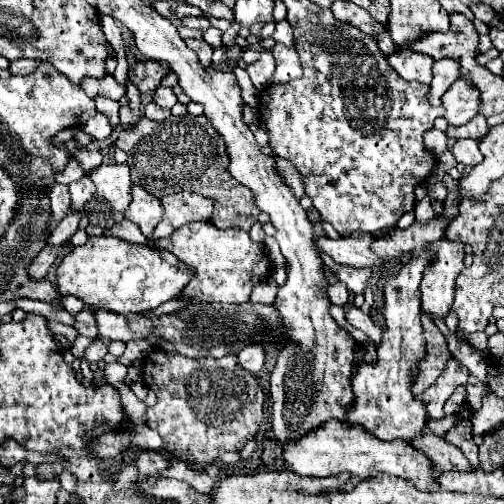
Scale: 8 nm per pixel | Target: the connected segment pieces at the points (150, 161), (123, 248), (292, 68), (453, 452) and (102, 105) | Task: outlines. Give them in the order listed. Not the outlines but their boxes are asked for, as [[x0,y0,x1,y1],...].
[[116,115,260,231],[56,237,192,313],[272,43,302,83],[412,435,474,473],[94,97,120,127]]

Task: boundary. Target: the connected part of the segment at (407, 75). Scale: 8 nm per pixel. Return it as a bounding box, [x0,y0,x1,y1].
[388,51,434,83]

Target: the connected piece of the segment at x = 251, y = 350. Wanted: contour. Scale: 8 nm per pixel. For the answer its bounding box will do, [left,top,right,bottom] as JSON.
[238,345,266,375]

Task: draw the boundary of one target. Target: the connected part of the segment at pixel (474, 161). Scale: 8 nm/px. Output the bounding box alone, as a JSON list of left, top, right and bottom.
[454,139,484,167]

